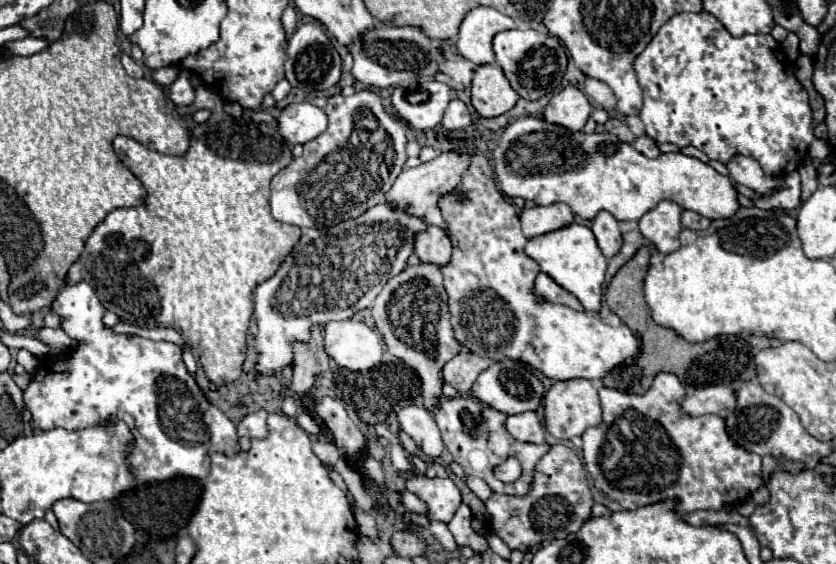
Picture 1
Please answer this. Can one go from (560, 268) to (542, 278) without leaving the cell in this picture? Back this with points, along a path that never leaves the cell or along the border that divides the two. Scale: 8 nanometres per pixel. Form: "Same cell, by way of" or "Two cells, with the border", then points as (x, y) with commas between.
Two cells, with the border (540, 272), (547, 273), (563, 289), (575, 295), (585, 308), (585, 312)

